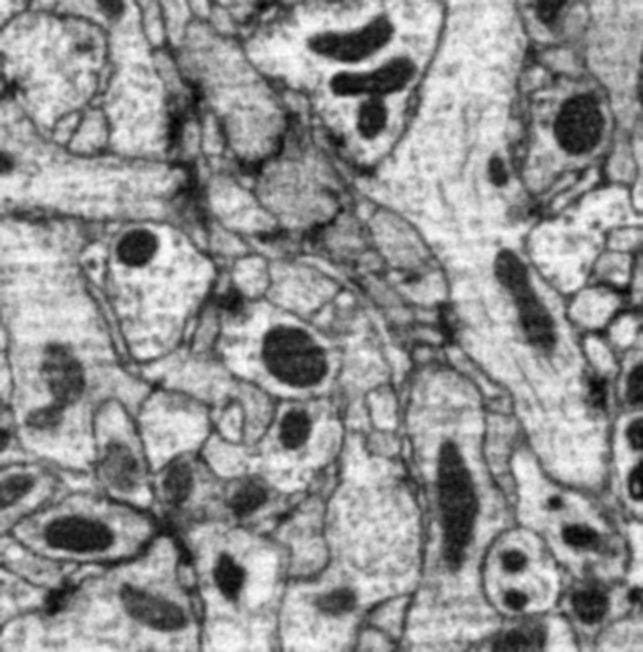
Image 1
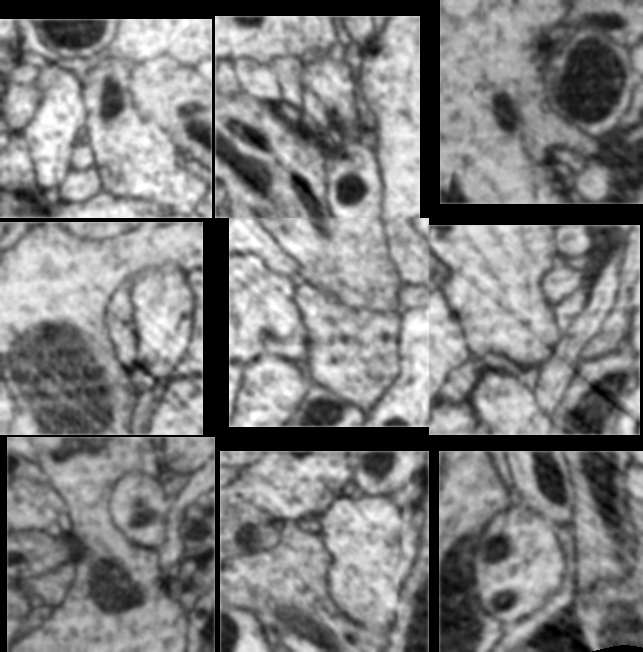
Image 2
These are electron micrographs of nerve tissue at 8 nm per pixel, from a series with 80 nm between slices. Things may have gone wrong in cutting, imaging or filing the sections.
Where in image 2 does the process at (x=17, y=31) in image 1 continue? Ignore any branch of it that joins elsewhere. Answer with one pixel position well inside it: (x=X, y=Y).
(x=51, y=136)

